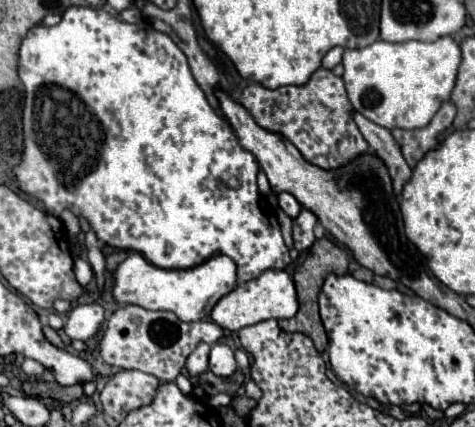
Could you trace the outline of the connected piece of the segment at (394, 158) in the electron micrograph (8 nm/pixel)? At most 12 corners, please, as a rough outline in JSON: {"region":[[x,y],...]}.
{"region":[[352,112],[364,140],[386,162],[394,192],[412,176],[390,130]]}

